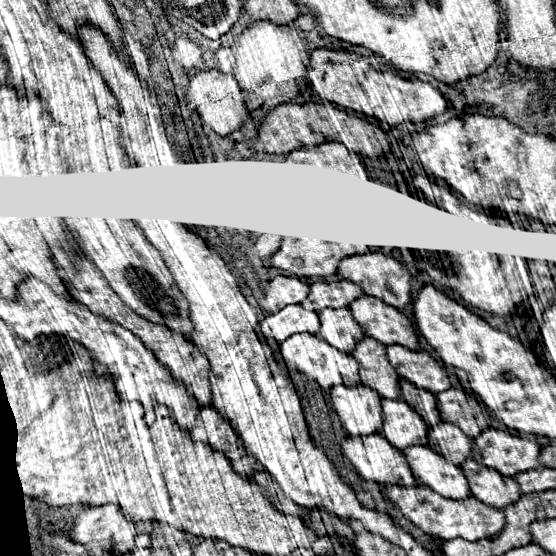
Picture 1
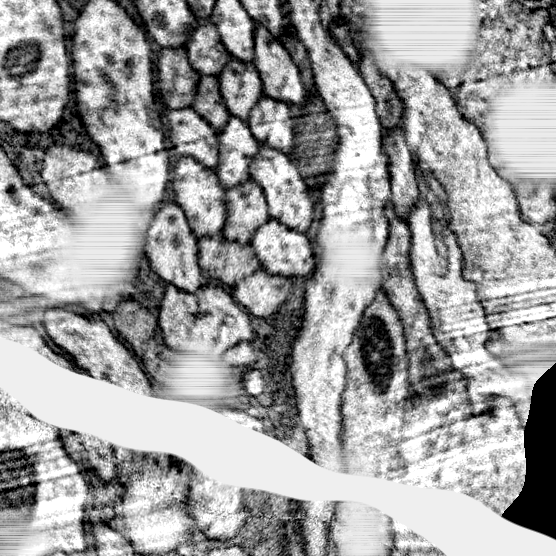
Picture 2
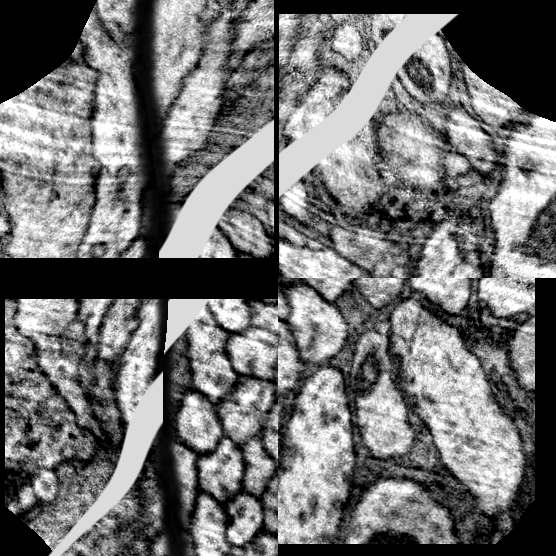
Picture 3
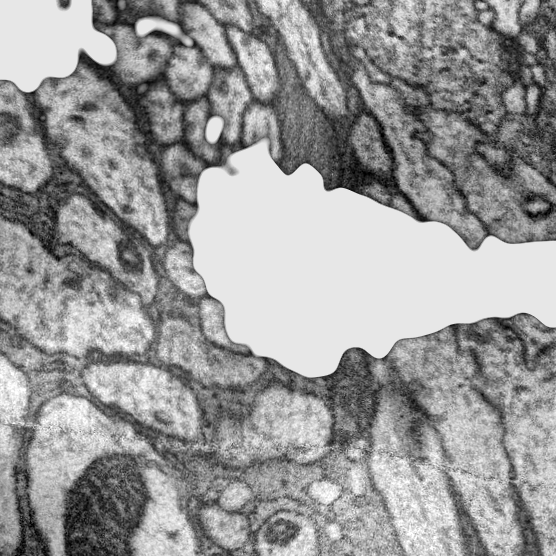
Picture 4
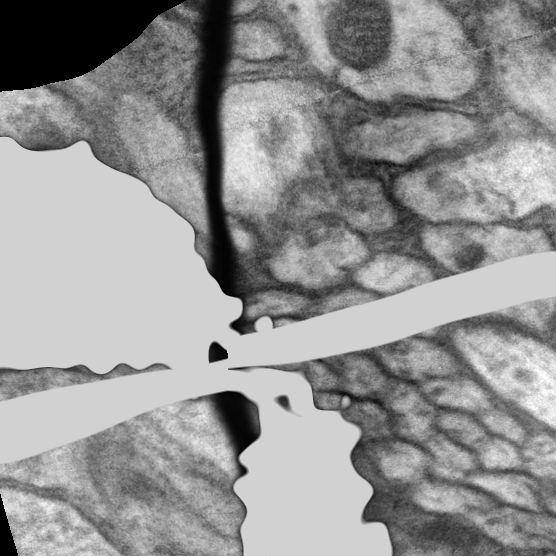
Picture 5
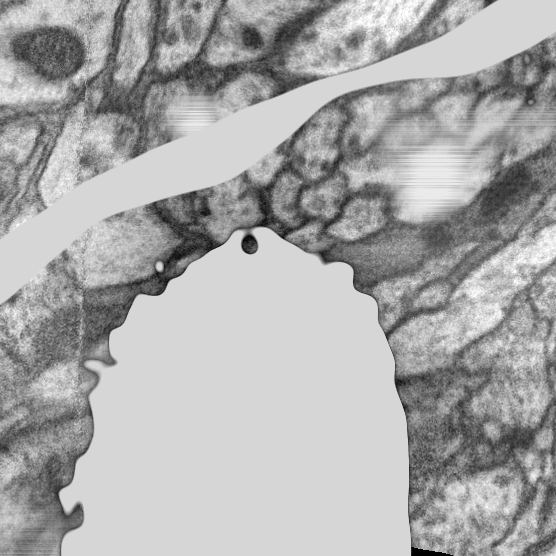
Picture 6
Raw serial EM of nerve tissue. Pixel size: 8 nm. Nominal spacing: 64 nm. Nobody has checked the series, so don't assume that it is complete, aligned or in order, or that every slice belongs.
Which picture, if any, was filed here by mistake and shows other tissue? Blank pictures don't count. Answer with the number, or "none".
none

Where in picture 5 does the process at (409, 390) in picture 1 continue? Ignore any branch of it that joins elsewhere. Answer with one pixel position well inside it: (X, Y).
(461, 427)

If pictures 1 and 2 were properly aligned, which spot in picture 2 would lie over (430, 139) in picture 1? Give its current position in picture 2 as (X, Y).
(82, 300)

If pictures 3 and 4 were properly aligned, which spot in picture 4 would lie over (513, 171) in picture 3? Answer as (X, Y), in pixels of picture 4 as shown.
(192, 526)

